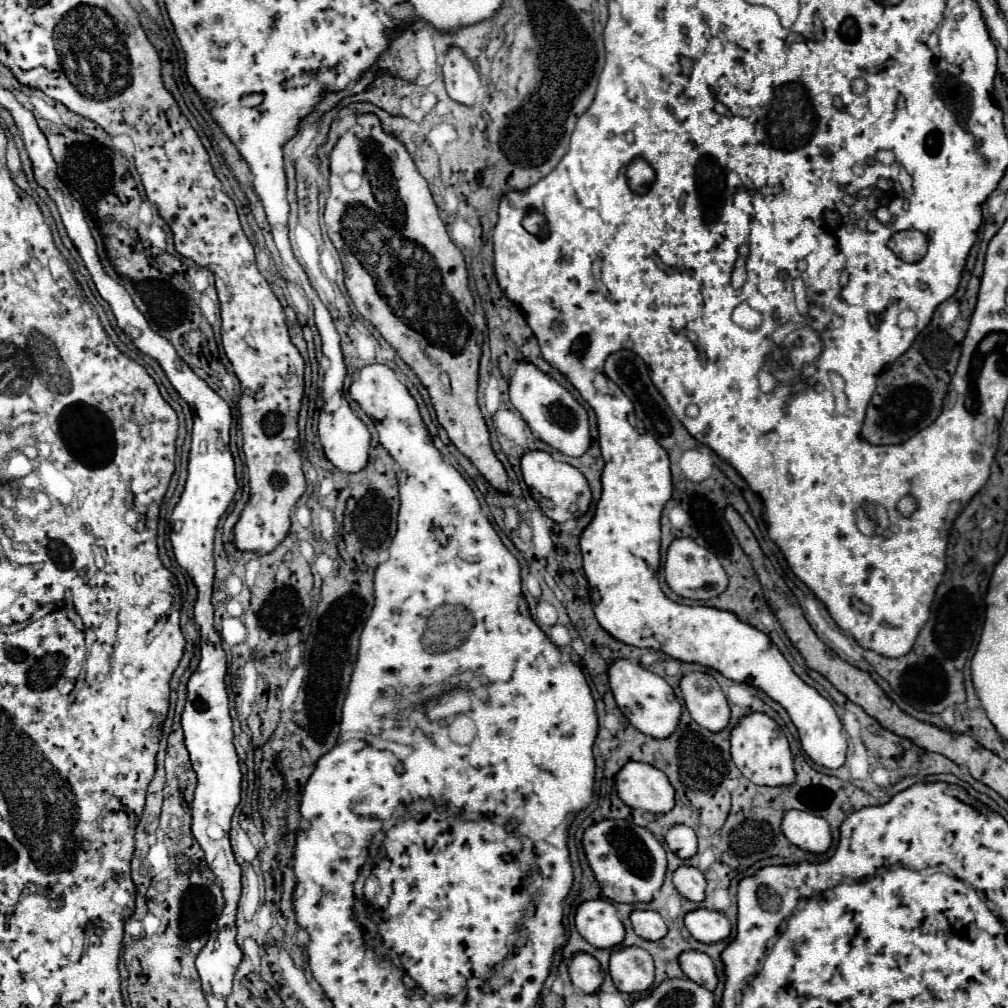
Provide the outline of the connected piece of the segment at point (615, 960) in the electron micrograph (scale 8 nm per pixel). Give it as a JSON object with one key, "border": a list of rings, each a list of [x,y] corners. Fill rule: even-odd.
{"border":[[[628,947],[612,953],[610,975],[618,991],[644,993],[654,983],[652,955],[640,947]]]}

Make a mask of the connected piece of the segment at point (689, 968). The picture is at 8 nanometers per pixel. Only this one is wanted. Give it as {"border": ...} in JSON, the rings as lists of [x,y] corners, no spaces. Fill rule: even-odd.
{"border":[[[684,951],[680,955],[680,965],[682,965],[682,971],[688,979],[692,979],[694,983],[706,987],[708,991],[716,989],[718,977],[716,977],[714,963],[708,955],[698,953],[698,951]]]}

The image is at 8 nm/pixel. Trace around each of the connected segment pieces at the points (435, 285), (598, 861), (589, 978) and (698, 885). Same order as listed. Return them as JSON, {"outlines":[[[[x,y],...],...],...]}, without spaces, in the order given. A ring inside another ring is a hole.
{"outlines":[[[[360,115],[358,125],[340,137],[330,153],[330,171],[330,195],[326,199],[324,221],[328,225],[328,235],[342,257],[348,295],[360,315],[378,329],[402,361],[420,377],[430,393],[438,423],[446,429],[456,449],[478,467],[494,489],[508,493],[506,469],[490,447],[490,433],[476,403],[482,333],[474,327],[474,299],[468,289],[464,255],[450,241],[426,179],[416,171],[406,147],[396,137],[382,131],[376,115]],[[440,373],[448,373],[452,383],[450,393],[440,389]]],[[[600,821],[586,829],[582,839],[586,859],[600,883],[604,897],[614,903],[648,903],[662,887],[666,875],[666,851],[660,841],[632,821]]],[[[578,953],[572,963],[570,963],[570,977],[574,987],[578,987],[582,993],[596,993],[604,981],[602,975],[602,967],[600,963],[586,955],[586,953]]],[[[680,867],[680,869],[676,869],[676,873],[674,873],[674,885],[676,885],[676,889],[688,901],[700,903],[706,897],[706,879],[694,867]]]]}

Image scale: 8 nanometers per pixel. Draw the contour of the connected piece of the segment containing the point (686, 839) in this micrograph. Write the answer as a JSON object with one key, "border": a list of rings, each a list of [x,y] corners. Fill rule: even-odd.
{"border":[[[676,825],[666,833],[666,843],[668,847],[680,857],[680,859],[690,859],[698,851],[698,841],[696,833],[690,827]]]}

